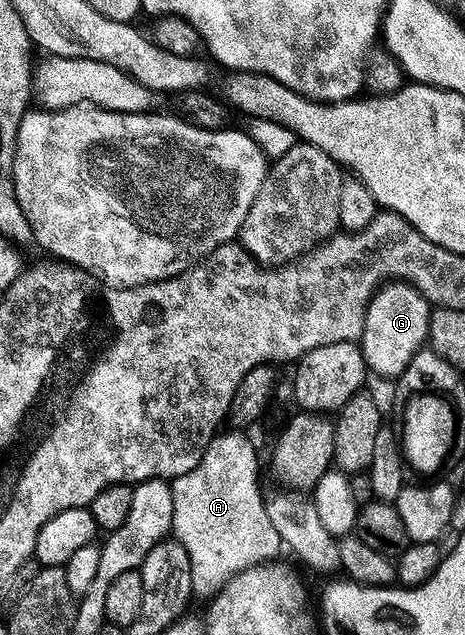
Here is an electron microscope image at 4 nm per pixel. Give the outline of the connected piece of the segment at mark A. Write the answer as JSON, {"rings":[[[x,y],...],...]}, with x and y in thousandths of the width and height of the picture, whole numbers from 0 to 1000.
{"rings":[[[495,676],[492,683],[469,682],[449,694],[428,731],[411,737],[394,750],[370,754],[372,808],[370,846],[402,869],[415,896],[415,926],[430,932],[447,923],[473,924],[480,913],[525,898],[531,891],[555,891],[563,885],[585,885],[609,866],[600,838],[591,838],[591,825],[583,825],[583,813],[574,813],[570,798],[572,780],[561,778],[561,765],[553,761],[553,712],[533,682]]]}

